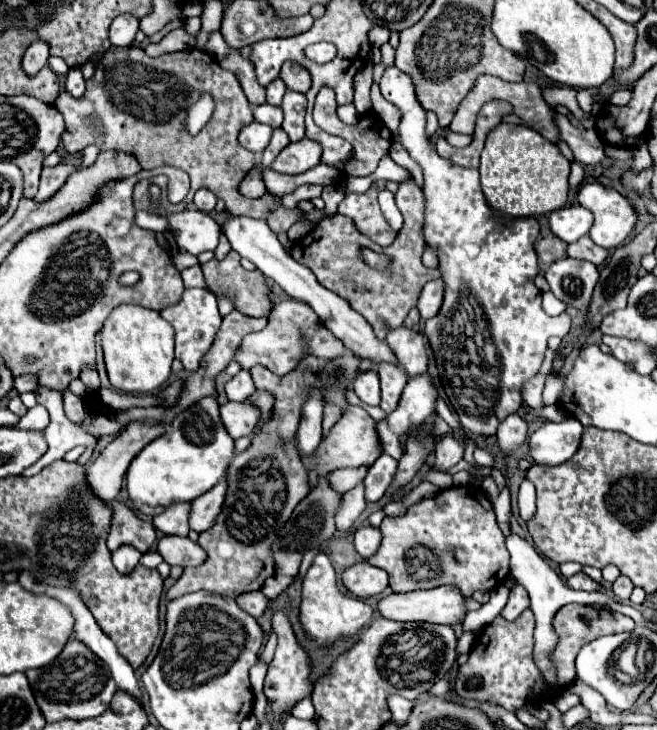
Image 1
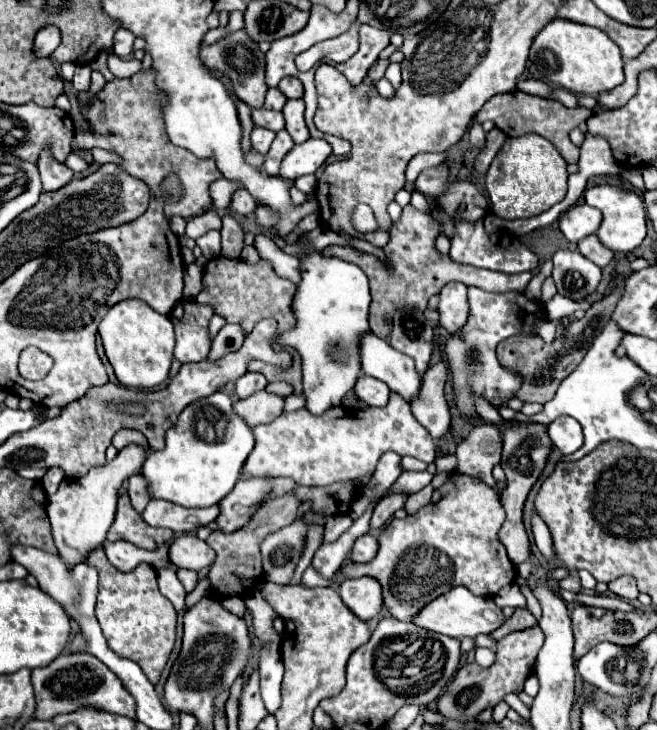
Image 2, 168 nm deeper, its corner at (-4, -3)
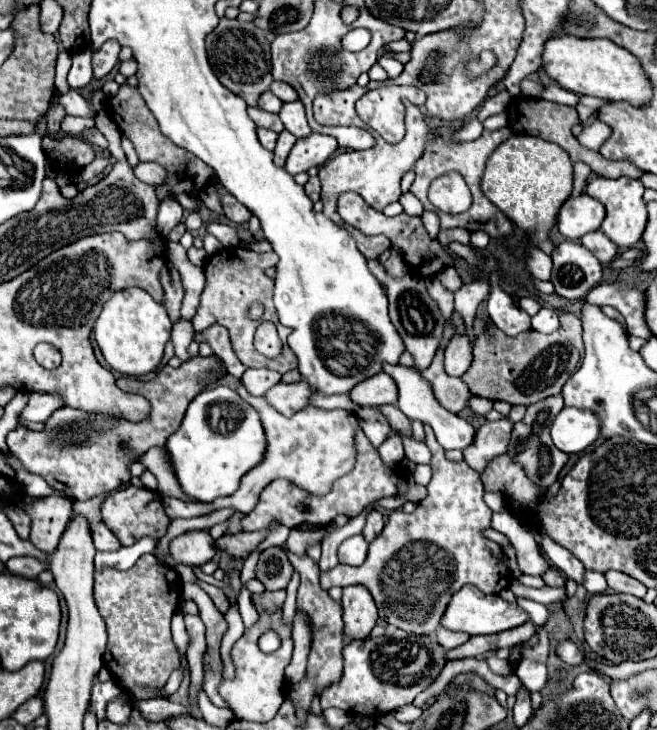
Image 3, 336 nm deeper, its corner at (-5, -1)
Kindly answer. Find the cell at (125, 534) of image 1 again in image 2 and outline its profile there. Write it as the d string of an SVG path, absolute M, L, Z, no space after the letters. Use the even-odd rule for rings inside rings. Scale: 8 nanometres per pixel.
M121 494L119 496L119 506L117 506L117 516L113 526L109 528L107 540L109 542L117 542L117 540L127 540L139 548L145 550L157 550L163 544L171 542L173 532L169 532L167 528L151 528L147 526L141 516L133 510L129 496Z

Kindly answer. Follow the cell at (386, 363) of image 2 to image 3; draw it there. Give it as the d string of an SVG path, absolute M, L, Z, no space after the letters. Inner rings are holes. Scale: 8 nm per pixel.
M384 366L384 372L390 374L396 384L398 384L398 392L400 392L400 398L398 398L398 408L410 418L410 420L420 420L424 424L430 424L434 434L436 434L436 440L440 442L440 446L444 450L452 450L452 448L458 448L458 450L464 450L466 446L470 446L474 442L474 436L476 436L476 428L462 420L460 416L456 414L450 414L446 408L440 406L440 402L436 400L434 392L432 392L432 384L428 380L422 378L422 374L414 368L404 368L404 366Z

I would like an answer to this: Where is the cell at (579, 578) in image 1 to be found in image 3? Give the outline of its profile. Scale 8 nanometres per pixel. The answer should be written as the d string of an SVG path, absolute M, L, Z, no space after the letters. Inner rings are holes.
M548 568L544 574L542 574L542 580L546 582L546 586L562 586L566 584L566 580L562 578L562 574L556 570L556 568Z

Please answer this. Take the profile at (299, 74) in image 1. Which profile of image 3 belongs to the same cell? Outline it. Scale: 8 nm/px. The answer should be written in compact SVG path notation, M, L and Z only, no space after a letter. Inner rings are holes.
M272 82L272 84L270 84L270 92L272 92L274 96L278 96L282 102L294 102L294 100L298 98L296 90L294 90L292 86L288 86L286 82Z

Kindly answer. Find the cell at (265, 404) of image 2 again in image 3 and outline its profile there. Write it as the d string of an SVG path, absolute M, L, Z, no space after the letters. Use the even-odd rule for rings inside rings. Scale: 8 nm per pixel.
M300 380L300 382L294 382L294 384L284 384L280 382L278 386L270 388L268 394L266 394L266 400L270 406L274 406L280 414L284 416L292 416L296 414L298 410L306 408L308 406L308 400L310 396L314 394L316 390L306 382L306 380Z

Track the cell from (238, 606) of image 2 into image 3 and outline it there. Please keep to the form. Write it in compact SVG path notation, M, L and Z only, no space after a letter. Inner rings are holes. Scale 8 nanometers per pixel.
M194 580L194 584L198 584L200 588L204 588L204 592L212 598L212 602L214 602L214 606L222 612L222 614L226 614L226 610L230 608L230 602L228 602L228 598L226 598L226 594L220 590L220 588L216 588L216 586L210 586L210 584L204 584L204 582L200 582L200 580Z

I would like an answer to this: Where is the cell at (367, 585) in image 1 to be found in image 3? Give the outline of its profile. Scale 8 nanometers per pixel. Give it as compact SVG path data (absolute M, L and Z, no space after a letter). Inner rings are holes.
M348 586L342 592L344 636L348 640L364 640L376 626L378 612L370 592L364 586Z

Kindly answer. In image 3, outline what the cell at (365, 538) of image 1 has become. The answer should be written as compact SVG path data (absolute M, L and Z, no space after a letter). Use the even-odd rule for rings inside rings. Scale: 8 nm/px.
M360 534L352 536L340 544L338 562L348 564L348 566L360 566L366 558L366 550L368 550L368 542Z

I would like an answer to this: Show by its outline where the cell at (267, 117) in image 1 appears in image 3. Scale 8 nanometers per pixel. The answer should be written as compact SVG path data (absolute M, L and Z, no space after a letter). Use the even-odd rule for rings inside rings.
M248 108L248 114L256 122L256 126L260 126L260 128L274 130L276 134L280 134L284 130L284 124L280 122L278 114L270 114L270 112L264 112L260 108Z

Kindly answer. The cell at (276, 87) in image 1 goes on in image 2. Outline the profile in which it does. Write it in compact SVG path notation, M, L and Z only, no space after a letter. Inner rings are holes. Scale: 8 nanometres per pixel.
M269 88L267 98L265 98L265 108L269 108L269 110L283 110L285 102L287 102L287 98L285 98L285 94L279 88Z

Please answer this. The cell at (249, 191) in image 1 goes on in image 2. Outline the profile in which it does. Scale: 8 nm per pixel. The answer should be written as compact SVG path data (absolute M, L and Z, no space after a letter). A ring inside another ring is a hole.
M239 188L235 194L233 194L233 200L231 200L231 206L229 206L231 210L235 210L237 214L251 214L251 212L255 212L255 208L257 208L257 202L255 202L255 198L245 190L245 188Z

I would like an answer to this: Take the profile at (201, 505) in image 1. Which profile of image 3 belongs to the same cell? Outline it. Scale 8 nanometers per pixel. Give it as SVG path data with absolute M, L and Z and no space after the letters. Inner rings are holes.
M360 428L356 430L354 444L356 444L356 464L354 464L354 468L346 476L338 478L332 484L328 494L314 496L314 494L298 488L290 480L274 480L270 486L266 486L266 490L262 490L258 506L242 520L244 530L248 530L248 532L264 530L272 522L278 522L278 524L288 526L288 528L298 528L302 524L328 526L340 514L358 516L366 504L376 502L380 498L396 496L398 494L398 482L400 482L400 478L406 476L406 470L402 466L396 466L396 468L386 466L382 462L380 454L378 454L378 450L370 444L370 440L364 436L364 432Z

